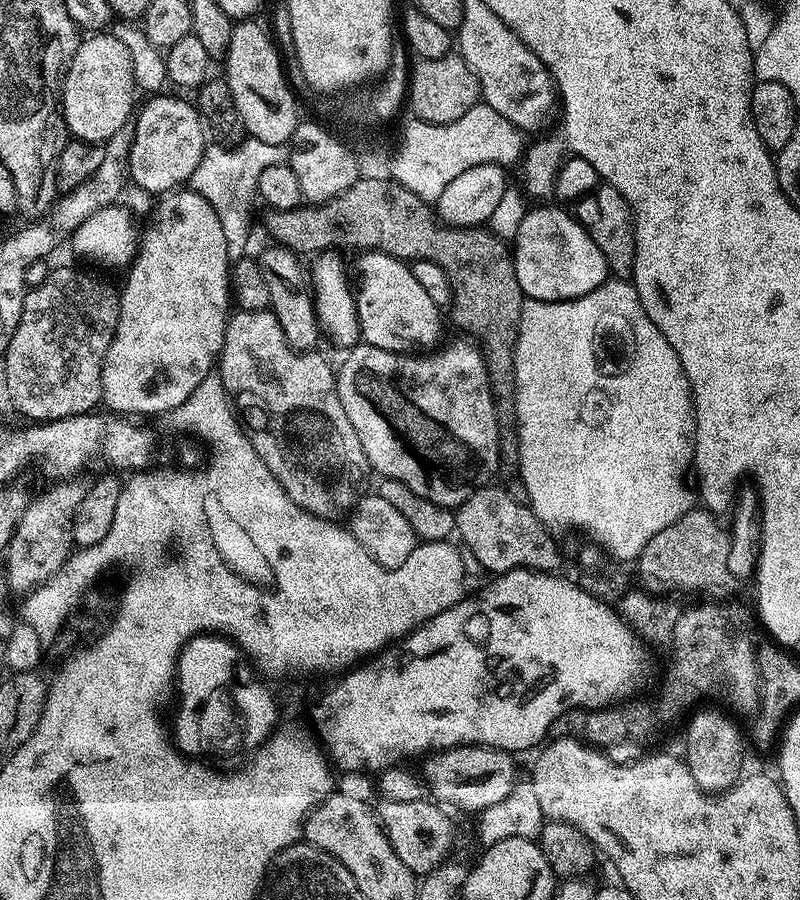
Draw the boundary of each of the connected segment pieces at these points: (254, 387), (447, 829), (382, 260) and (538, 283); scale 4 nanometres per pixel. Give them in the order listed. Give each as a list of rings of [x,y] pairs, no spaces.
[[[243,309],[237,311],[233,311],[228,317],[224,348],[218,359],[218,375],[228,399],[232,401],[233,409],[244,431],[248,433],[248,441],[254,446],[258,458],[262,458],[262,462],[266,462],[266,470],[270,470],[270,474],[274,474],[274,478],[278,478],[282,490],[286,490],[286,494],[302,510],[306,510],[322,520],[335,521],[338,518],[336,516],[344,511],[347,513],[355,505],[358,493],[361,491],[361,489],[359,490],[360,483],[363,482],[364,475],[369,475],[370,465],[362,450],[362,442],[358,442],[358,434],[354,430],[354,426],[350,426],[350,418],[346,418],[346,410],[342,410],[342,402],[338,398],[338,390],[336,389],[336,372],[333,365],[331,368],[327,358],[319,356],[319,351],[295,352],[286,342],[286,338],[282,334],[282,326],[278,326],[278,318],[270,310]]]
[[[381,799],[378,819],[383,828],[390,846],[394,846],[394,854],[406,862],[406,866],[417,877],[423,878],[427,872],[445,863],[448,851],[452,848],[452,824],[439,803],[431,799],[419,800],[418,802],[394,802],[393,800]]]
[[[364,250],[357,256],[360,256],[356,260],[360,289],[355,289],[354,297],[361,341],[378,346],[378,350],[398,353],[420,350],[423,344],[434,343],[440,334],[442,310],[431,301],[418,278],[414,278],[411,267],[385,252]]]
[[[560,208],[525,211],[514,241],[512,261],[525,297],[538,301],[570,300],[585,296],[604,284],[610,274],[602,250],[594,246],[591,231]]]

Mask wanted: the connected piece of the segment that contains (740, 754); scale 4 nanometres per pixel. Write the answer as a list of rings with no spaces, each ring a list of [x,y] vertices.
[[[703,708],[693,711],[690,716],[692,721],[689,722],[688,733],[684,736],[684,744],[688,747],[686,763],[690,774],[694,774],[694,782],[698,782],[702,791],[719,794],[728,791],[745,771],[744,740],[740,737],[740,728],[731,715],[720,710],[715,712],[712,708]]]

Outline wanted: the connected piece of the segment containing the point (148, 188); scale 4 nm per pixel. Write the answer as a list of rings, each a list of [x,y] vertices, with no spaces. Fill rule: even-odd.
[[[156,94],[148,98],[144,104],[139,105],[134,116],[134,125],[131,129],[132,145],[128,150],[128,172],[127,179],[132,180],[144,192],[160,192],[168,194],[181,186],[187,185],[192,179],[194,170],[200,164],[200,159],[204,157],[206,141],[204,132],[206,125],[200,118],[199,112],[191,103],[179,100],[176,96],[166,96],[167,94]]]

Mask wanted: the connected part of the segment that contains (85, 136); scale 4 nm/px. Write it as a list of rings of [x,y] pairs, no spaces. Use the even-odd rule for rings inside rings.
[[[104,30],[85,35],[63,78],[62,111],[67,131],[85,144],[103,145],[114,134],[125,131],[124,123],[133,119],[138,104],[136,96],[134,66],[126,46]]]

